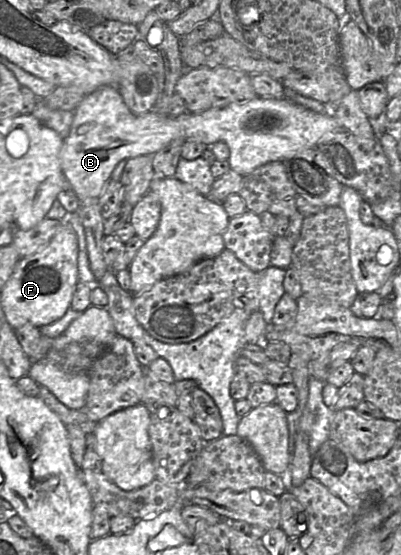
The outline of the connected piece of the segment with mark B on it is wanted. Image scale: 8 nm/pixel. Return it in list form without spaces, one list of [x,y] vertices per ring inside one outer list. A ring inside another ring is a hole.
[[[102,86],[87,94],[74,110],[70,132],[64,138],[59,152],[61,170],[63,177],[71,183],[79,202],[87,198],[98,198],[111,179],[112,171],[121,160],[143,155],[154,155],[171,141],[181,138],[185,141],[202,142],[210,149],[218,141],[225,142],[230,149],[228,162],[231,169],[244,177],[263,164],[272,161],[285,161],[301,151],[315,148],[316,142],[325,133],[341,129],[334,117],[334,108],[326,107],[326,112],[317,113],[293,103],[287,98],[270,99],[257,96],[249,101],[233,103],[201,113],[186,112],[177,117],[156,110],[135,115],[126,106],[117,88]]]

